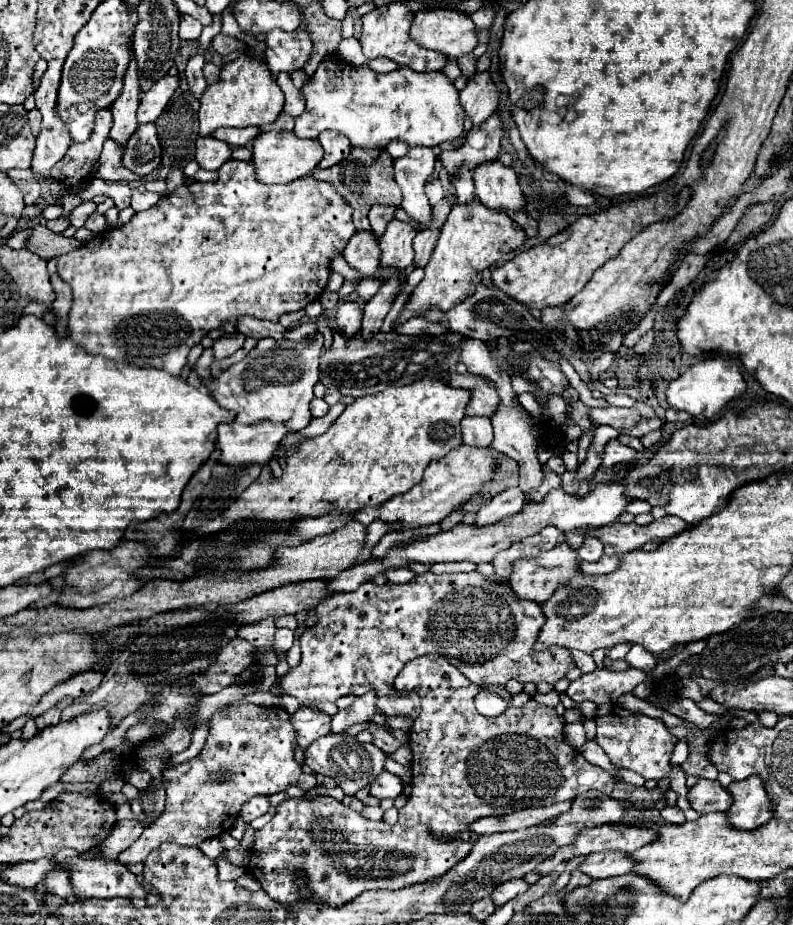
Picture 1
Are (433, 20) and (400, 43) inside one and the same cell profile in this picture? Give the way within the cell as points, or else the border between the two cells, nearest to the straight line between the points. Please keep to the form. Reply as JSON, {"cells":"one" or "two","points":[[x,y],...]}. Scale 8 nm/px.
{"cells":"two","points":[[414,14],[409,31],[410,38],[417,45],[425,47],[425,49],[440,51],[448,58]]}

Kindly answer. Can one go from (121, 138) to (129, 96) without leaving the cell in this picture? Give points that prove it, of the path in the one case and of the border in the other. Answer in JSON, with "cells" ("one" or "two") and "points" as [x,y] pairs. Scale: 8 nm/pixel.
{"cells":"one","points":[[123,100]]}

